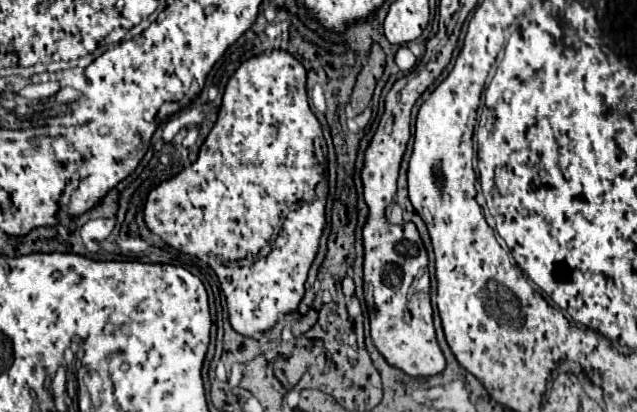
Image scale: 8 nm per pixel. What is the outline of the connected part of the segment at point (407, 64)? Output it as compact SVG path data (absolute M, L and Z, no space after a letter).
M401 46L399 52L397 52L397 56L395 56L395 62L397 62L397 66L399 66L401 70L411 70L411 68L415 66L417 58L413 56L413 52L411 52L407 46Z

